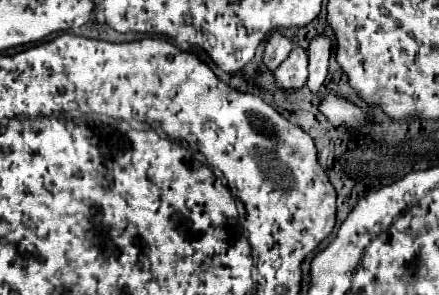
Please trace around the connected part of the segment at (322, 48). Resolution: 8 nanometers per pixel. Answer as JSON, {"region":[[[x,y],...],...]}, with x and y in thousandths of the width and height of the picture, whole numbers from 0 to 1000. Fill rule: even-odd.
{"region":[[[722,119],[708,132],[704,166],[704,268],[699,288],[708,308],[722,308],[731,295],[731,281],[745,261],[745,234],[749,234],[749,193],[754,193],[754,132],[745,119]]]}

